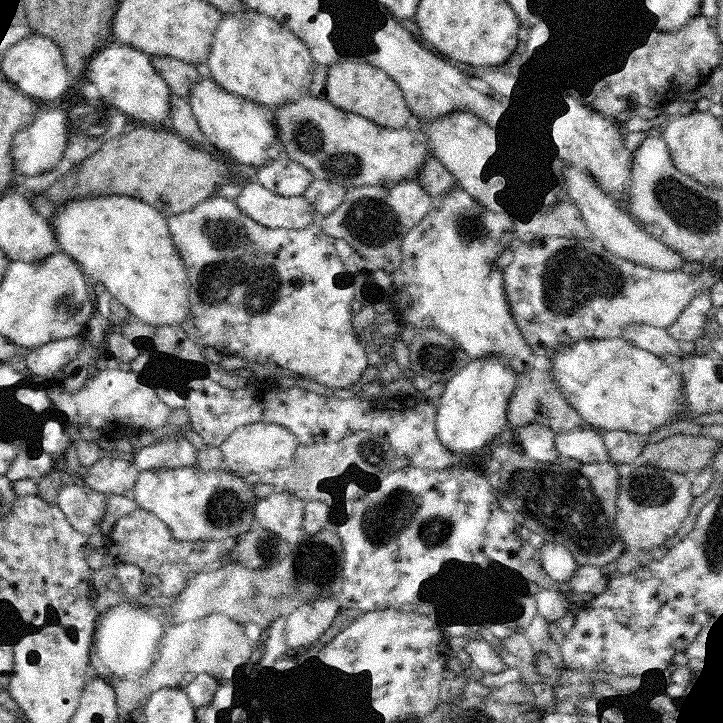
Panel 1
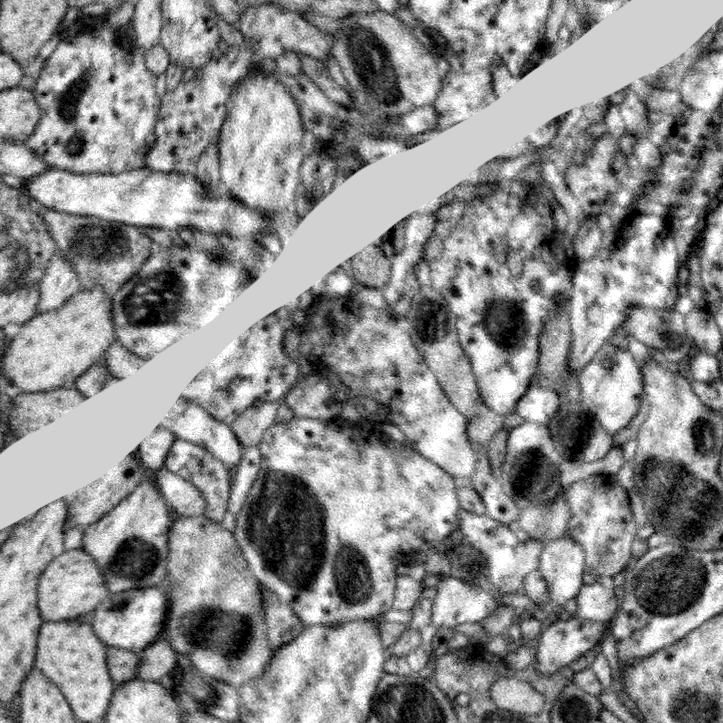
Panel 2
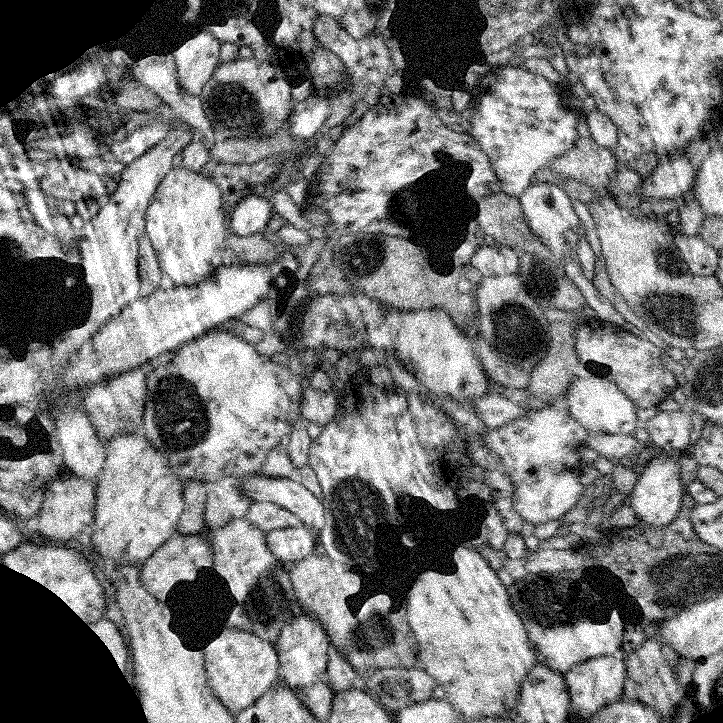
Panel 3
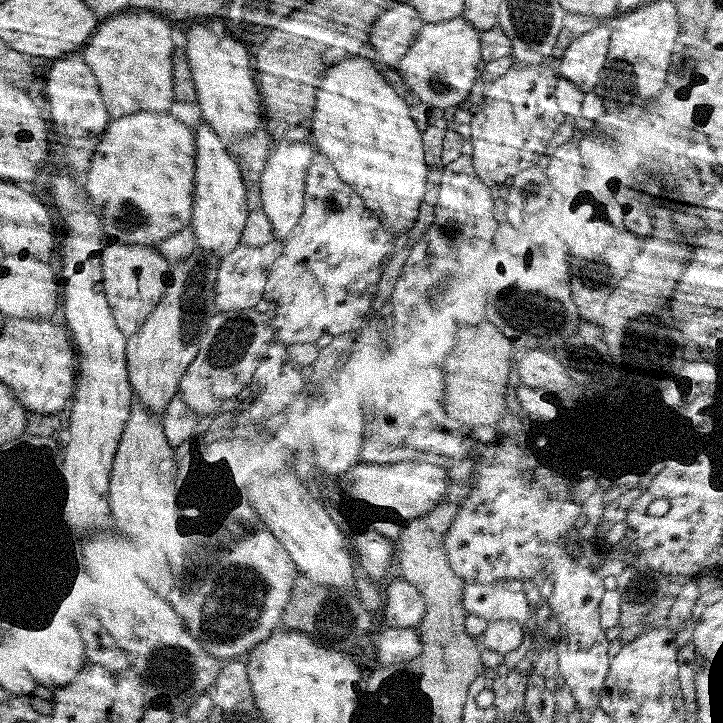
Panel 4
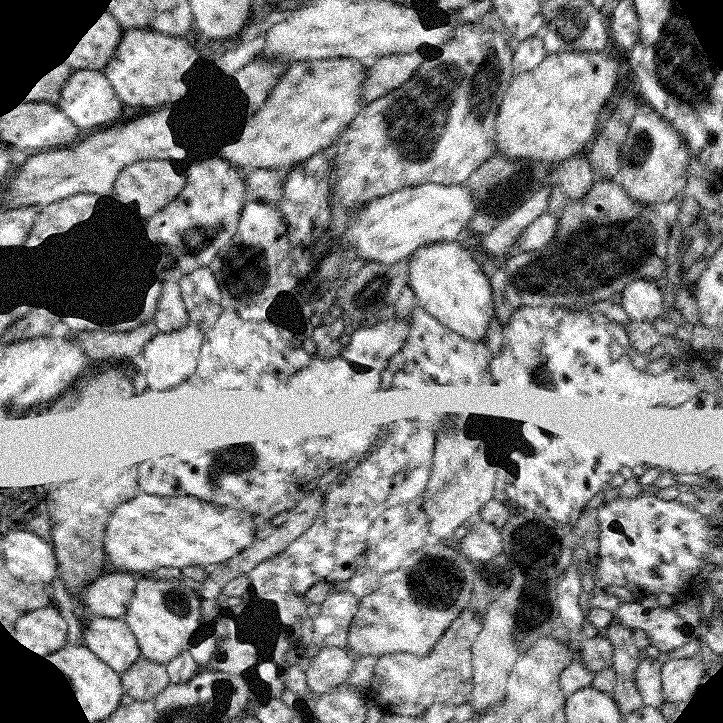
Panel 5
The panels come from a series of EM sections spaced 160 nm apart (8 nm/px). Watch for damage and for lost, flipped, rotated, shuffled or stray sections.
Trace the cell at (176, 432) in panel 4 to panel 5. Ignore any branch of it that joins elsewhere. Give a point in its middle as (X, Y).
(270, 186)

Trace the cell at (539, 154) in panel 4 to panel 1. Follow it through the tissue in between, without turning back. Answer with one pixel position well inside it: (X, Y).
(117, 403)

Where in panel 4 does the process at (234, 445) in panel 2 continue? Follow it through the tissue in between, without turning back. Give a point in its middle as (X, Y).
(282, 194)

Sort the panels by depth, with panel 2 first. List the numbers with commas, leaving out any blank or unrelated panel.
2, 3, 1, 5, 4

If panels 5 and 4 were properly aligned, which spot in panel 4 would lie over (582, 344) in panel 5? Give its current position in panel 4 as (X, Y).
(490, 559)

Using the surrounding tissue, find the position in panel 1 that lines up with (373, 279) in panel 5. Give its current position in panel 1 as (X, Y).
(442, 355)

